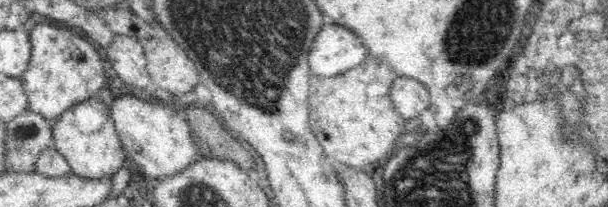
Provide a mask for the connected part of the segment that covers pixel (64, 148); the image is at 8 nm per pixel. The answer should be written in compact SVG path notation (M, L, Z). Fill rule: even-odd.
M100 95L70 107L53 124L53 147L67 160L71 172L84 178L108 178L124 167L127 157L107 101Z

